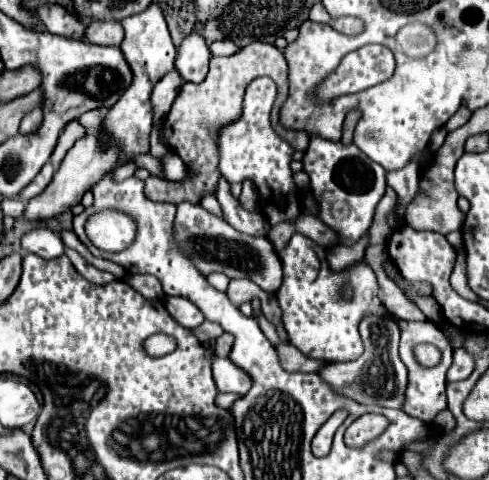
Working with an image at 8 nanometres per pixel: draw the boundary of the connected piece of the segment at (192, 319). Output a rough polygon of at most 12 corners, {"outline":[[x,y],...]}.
{"outline":[[168,297],[166,309],[186,329],[204,321],[184,297]]}

